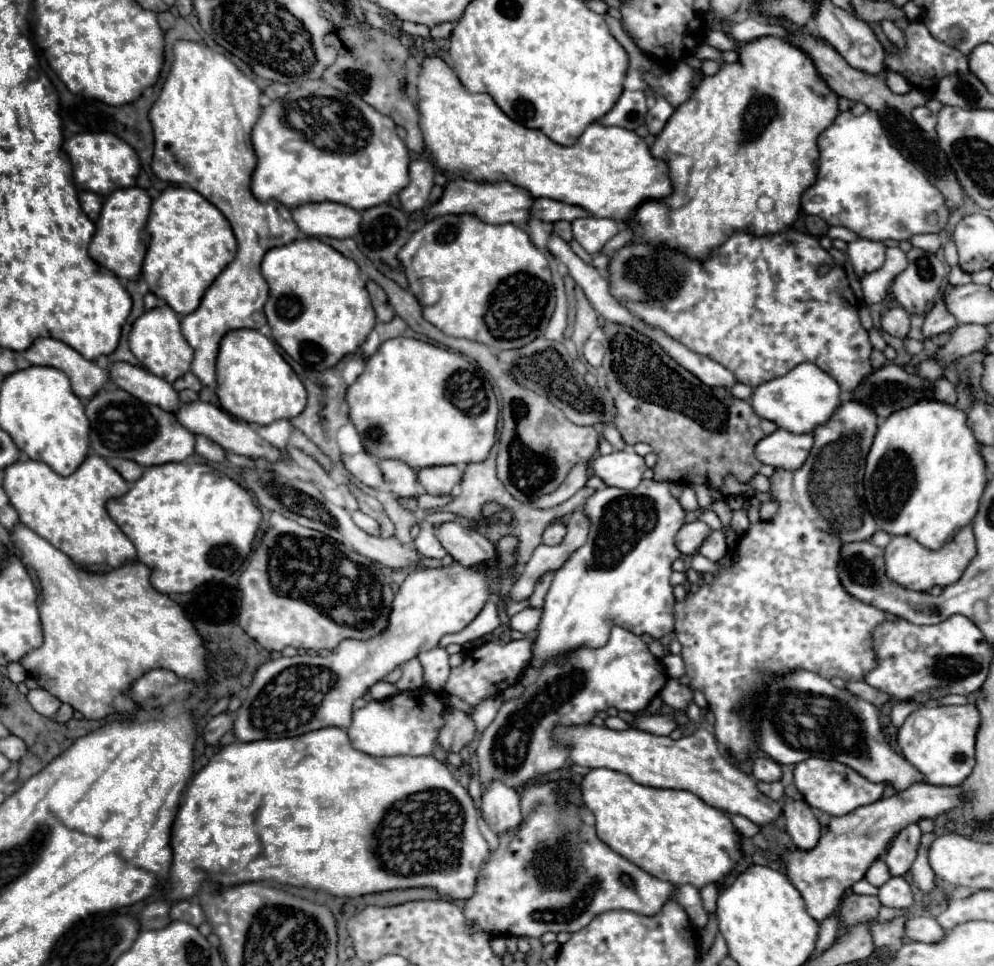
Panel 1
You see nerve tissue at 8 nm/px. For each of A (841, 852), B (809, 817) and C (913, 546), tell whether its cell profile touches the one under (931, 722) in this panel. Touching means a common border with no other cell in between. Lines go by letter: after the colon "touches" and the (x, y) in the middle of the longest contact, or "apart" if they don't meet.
A: touches (940, 785)
B: apart
C: apart

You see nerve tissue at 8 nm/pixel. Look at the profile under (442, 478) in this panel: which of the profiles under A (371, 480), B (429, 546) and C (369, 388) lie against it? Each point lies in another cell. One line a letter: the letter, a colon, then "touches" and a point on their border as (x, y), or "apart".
A: apart
B: apart
C: touches (436, 466)

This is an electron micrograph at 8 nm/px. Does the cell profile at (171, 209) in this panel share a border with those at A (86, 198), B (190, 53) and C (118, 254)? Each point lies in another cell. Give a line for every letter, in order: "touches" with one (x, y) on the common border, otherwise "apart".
A: apart
B: touches (232, 232)
C: touches (147, 235)

